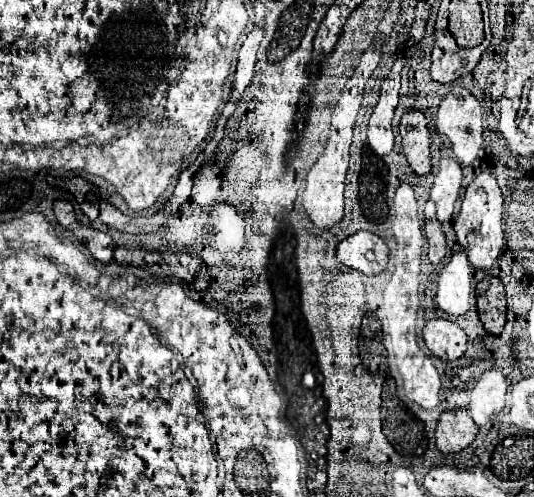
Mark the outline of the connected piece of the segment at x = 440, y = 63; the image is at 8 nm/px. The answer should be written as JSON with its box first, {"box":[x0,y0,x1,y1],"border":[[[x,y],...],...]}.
{"box":[431,32,487,84],"border":[[[435,32],[435,46],[431,52],[433,80],[447,84],[457,80],[463,74],[469,74],[477,66],[485,48],[487,48],[487,42],[483,42],[477,48],[465,50],[465,48],[459,48],[457,42],[451,36],[447,36],[447,32]]]}

